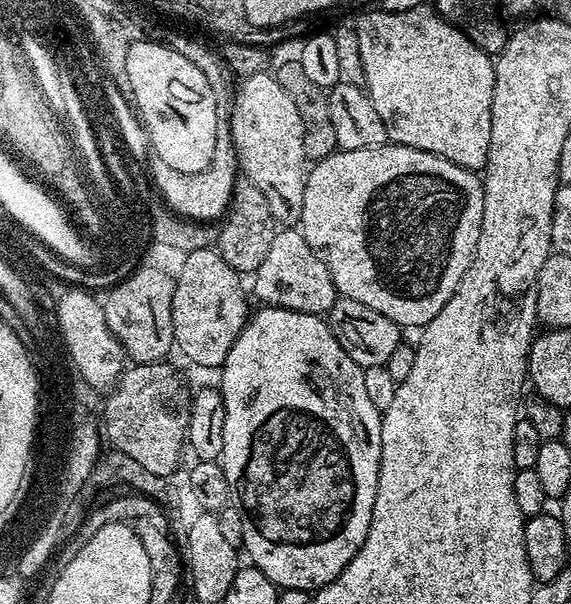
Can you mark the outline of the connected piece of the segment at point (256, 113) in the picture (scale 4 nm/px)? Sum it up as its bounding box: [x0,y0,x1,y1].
[231,72,308,227]

